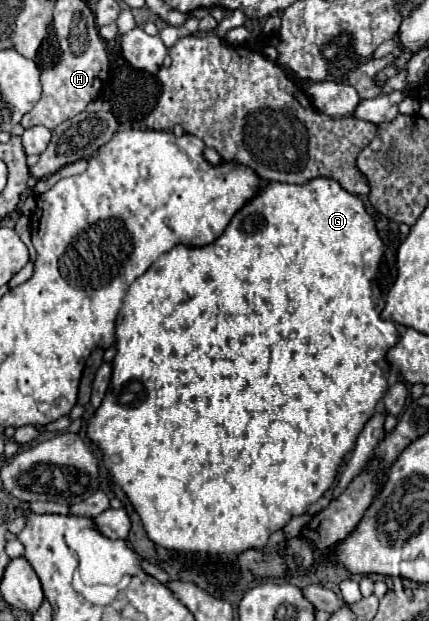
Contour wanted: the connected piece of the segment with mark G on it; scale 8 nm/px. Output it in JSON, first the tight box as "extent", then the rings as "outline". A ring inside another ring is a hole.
{"extent":[86,178,398,556],"outline":[[[316,178],[308,184],[282,184],[282,182],[270,182],[266,184],[252,202],[248,202],[242,210],[236,212],[236,216],[232,218],[232,222],[228,224],[228,228],[224,230],[224,234],[220,238],[216,238],[212,244],[202,246],[202,248],[188,248],[188,246],[176,246],[174,250],[162,254],[146,274],[142,274],[140,278],[134,280],[134,284],[128,290],[126,296],[126,304],[122,304],[120,314],[116,318],[116,356],[112,360],[112,382],[110,382],[110,390],[106,392],[102,404],[96,408],[96,412],[90,416],[88,424],[86,424],[86,438],[90,442],[94,442],[100,450],[102,450],[102,462],[104,466],[110,470],[110,474],[114,476],[116,484],[126,492],[128,500],[132,502],[132,506],[136,508],[138,516],[142,518],[142,524],[150,536],[152,542],[164,546],[166,550],[178,550],[178,552],[204,552],[204,554],[226,554],[226,556],[236,556],[248,548],[264,548],[268,544],[268,538],[272,532],[284,528],[290,518],[300,516],[308,510],[308,506],[312,502],[316,502],[334,482],[338,466],[342,462],[342,458],[354,448],[358,434],[362,432],[364,424],[368,422],[368,418],[376,412],[378,402],[382,400],[382,396],[388,390],[388,374],[390,374],[390,364],[386,360],[386,352],[398,342],[398,330],[394,326],[394,322],[390,320],[382,320],[380,312],[384,308],[384,300],[382,300],[382,292],[376,286],[376,272],[378,272],[378,264],[380,258],[384,254],[384,244],[376,232],[374,220],[372,216],[366,212],[364,202],[346,192],[336,180],[332,178]]]}

